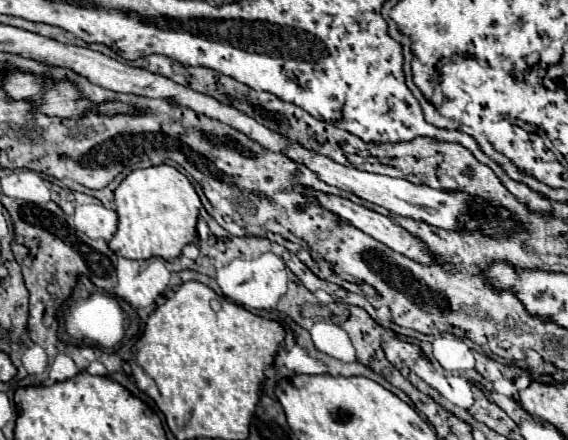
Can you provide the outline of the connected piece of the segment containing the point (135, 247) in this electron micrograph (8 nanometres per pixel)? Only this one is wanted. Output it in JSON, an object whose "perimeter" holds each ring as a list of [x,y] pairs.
{"perimeter":[[[150,166],[130,172],[116,188],[118,230],[110,240],[110,248],[124,258],[148,260],[160,256],[168,262],[182,254],[182,248],[196,238],[196,222],[200,214],[200,198],[190,180],[172,166]]]}

